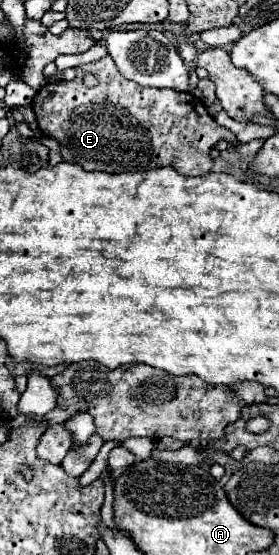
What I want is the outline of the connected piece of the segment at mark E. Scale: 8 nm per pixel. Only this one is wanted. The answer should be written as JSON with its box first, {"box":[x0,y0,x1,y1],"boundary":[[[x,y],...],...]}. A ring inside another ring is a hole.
{"box":[32,55,236,177],"boundary":[[[110,55],[78,65],[74,71],[74,81],[46,83],[32,101],[40,131],[60,143],[60,155],[66,163],[106,173],[148,171],[172,165],[178,173],[192,177],[210,173],[210,151],[218,141],[236,143],[236,137],[214,121],[200,99],[176,89],[140,87],[120,75]],[[86,71],[98,75],[98,85],[92,89],[82,83],[82,73]]]}

